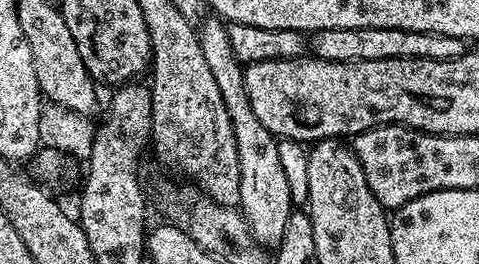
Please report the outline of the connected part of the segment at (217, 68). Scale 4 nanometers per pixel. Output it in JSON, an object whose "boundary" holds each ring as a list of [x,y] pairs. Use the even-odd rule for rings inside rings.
{"boundary":[[[210,16],[203,26],[197,31],[200,52],[204,52],[204,60],[208,64],[208,72],[216,76],[216,88],[220,88],[220,96],[228,108],[228,120],[232,120],[232,136],[236,136],[236,156],[240,160],[240,200],[238,206],[242,211],[242,219],[248,224],[255,242],[264,248],[276,248],[284,236],[284,227],[288,225],[292,213],[292,203],[288,192],[288,180],[284,176],[284,168],[280,165],[278,152],[278,139],[260,120],[256,120],[256,114],[252,112],[252,106],[244,88],[244,66],[239,62],[230,47],[228,26],[223,19]]]}

